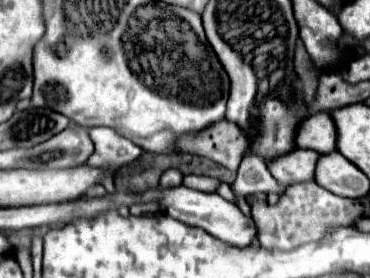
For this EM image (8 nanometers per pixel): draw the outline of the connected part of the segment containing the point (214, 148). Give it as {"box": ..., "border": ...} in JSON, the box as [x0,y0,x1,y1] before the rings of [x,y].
{"box":[177,119,249,169],"border":[[[227,119],[217,121],[217,125],[211,125],[201,133],[189,133],[189,137],[181,137],[181,141],[177,141],[179,153],[203,155],[227,169],[237,169],[247,149],[249,139],[239,125],[233,125]]]}

